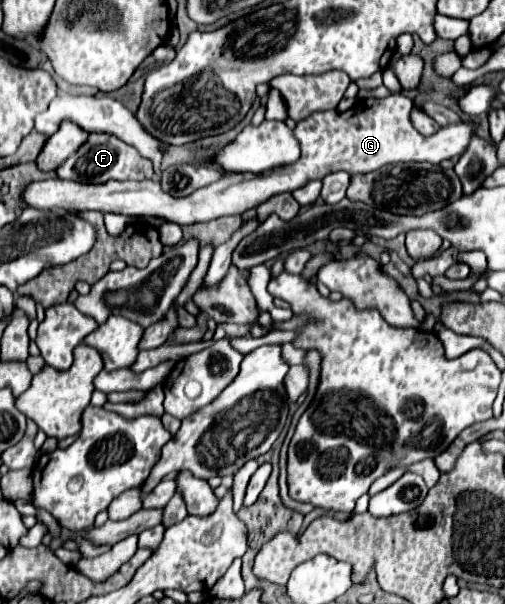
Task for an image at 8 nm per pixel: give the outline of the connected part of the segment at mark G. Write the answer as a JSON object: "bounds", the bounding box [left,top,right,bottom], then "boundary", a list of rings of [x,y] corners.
{"bounds":[22,95,478,225],"boundary":[[[390,95],[386,99],[358,101],[346,113],[320,111],[300,121],[294,129],[300,141],[302,155],[296,163],[276,167],[266,173],[230,173],[210,187],[198,189],[188,197],[172,197],[162,191],[158,181],[108,181],[102,185],[86,185],[64,179],[36,181],[26,187],[22,201],[34,209],[64,209],[64,211],[100,211],[122,213],[128,217],[162,217],[178,225],[192,225],[200,221],[212,221],[222,215],[240,215],[252,207],[258,207],[266,199],[278,193],[296,191],[312,179],[322,179],[334,171],[346,171],[350,175],[370,173],[390,163],[402,161],[430,161],[440,163],[444,159],[460,157],[470,145],[470,139],[478,135],[478,121],[458,121],[442,127],[432,137],[422,137],[410,123],[412,101],[404,95]]]}

